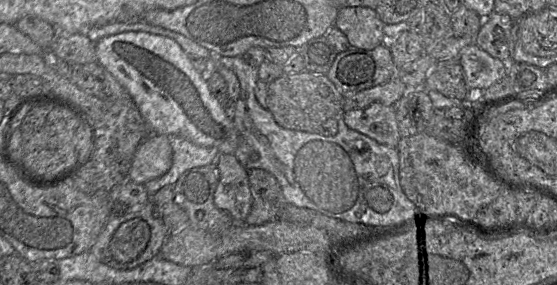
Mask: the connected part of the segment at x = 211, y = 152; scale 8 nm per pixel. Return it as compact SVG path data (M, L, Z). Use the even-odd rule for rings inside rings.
M169 136L169 141L173 151L171 168L163 176L143 184L149 195L174 185L186 171L213 163L220 153L216 147L198 146L180 136Z

